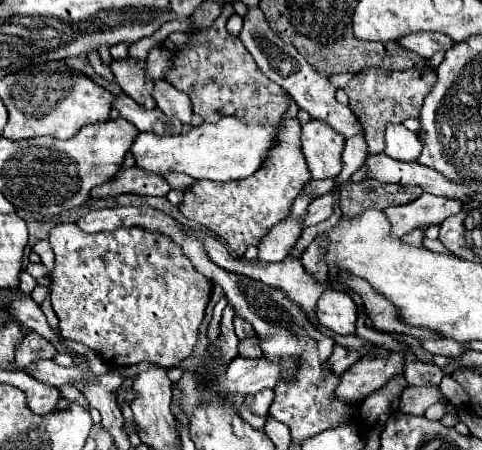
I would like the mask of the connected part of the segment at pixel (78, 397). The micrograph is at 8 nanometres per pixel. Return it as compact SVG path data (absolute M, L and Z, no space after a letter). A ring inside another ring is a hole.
M64 385L64 387L60 387L60 393L62 393L64 399L68 399L68 401L72 401L72 403L78 403L78 405L82 405L84 409L90 409L90 407L86 405L86 397L84 397L76 387Z

